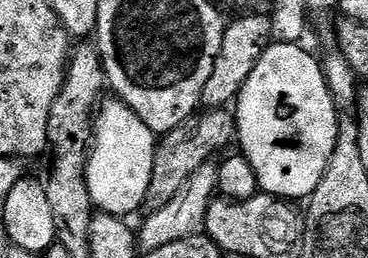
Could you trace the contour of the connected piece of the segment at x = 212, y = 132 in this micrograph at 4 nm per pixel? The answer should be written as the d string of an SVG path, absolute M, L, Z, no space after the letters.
M229 108L206 109L197 115L189 117L180 127L165 134L157 142L154 151L154 174L148 183L145 208L153 211L164 207L176 191L184 188L186 180L197 171L201 165L211 160L213 153L221 154L229 141L236 137L236 117Z

